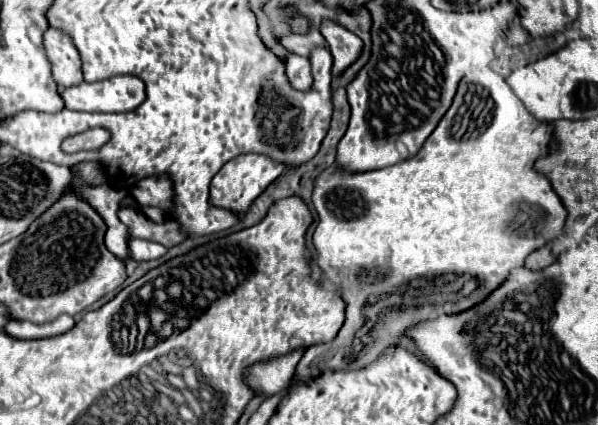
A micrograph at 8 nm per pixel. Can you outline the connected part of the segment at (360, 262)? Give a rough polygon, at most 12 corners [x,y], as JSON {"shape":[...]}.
{"shape":[[491,69],[415,157],[317,177],[313,243],[345,323],[299,377],[359,369],[413,313],[475,305],[567,211],[551,127]]}

